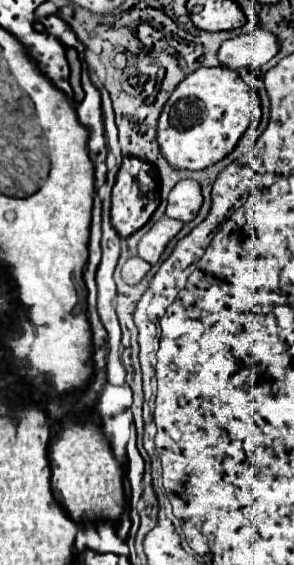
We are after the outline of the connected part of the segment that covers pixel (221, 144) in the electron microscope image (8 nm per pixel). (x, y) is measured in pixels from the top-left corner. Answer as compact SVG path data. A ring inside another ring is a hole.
M212 67L212 69L198 69L190 73L170 95L166 101L162 115L158 119L158 145L162 151L162 157L176 169L190 169L190 171L200 171L206 169L220 159L224 159L238 143L242 133L250 127L254 121L254 115L260 117L260 101L256 93L240 79L240 75L232 69L226 67Z

